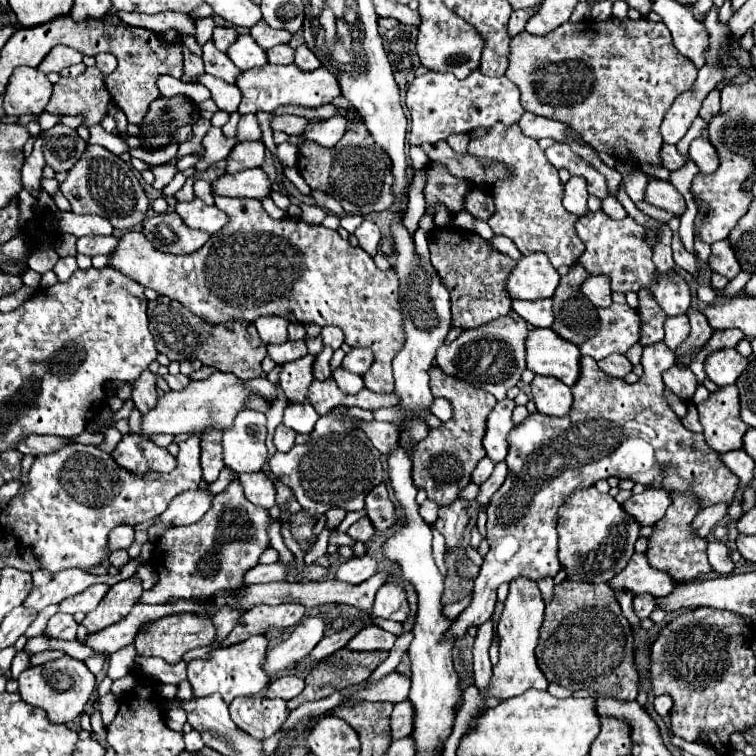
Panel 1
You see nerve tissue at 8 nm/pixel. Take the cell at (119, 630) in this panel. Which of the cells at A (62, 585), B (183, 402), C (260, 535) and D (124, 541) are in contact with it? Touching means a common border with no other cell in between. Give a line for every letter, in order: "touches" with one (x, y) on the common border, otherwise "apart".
A: apart
B: apart
C: touches (167, 604)
D: apart

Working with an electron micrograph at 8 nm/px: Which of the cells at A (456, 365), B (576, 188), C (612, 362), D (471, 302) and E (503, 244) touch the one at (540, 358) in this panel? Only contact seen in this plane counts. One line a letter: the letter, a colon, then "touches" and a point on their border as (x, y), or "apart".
A: touches (525, 349)
B: apart
C: apart
D: apart
E: apart

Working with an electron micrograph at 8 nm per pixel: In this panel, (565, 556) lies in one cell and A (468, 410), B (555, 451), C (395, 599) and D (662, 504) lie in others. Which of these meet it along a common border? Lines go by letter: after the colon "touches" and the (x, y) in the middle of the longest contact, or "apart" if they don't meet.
A: apart
B: touches (558, 522)
C: apart
D: touches (631, 516)

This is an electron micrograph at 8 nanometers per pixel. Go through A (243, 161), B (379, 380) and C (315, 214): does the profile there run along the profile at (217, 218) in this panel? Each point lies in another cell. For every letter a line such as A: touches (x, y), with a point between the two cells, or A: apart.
A: apart
B: touches (225, 223)
C: apart

